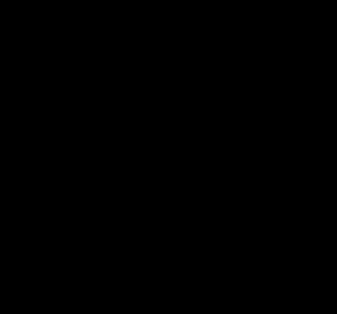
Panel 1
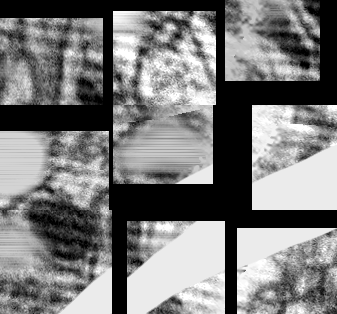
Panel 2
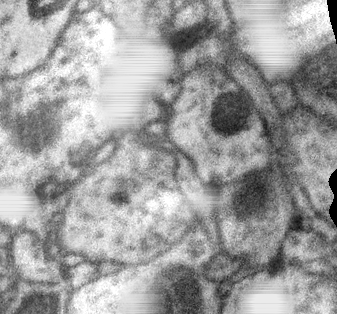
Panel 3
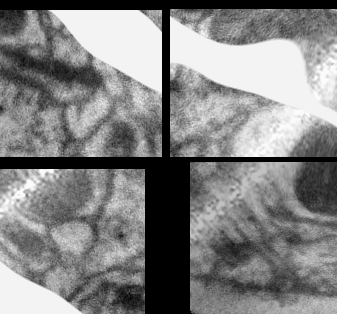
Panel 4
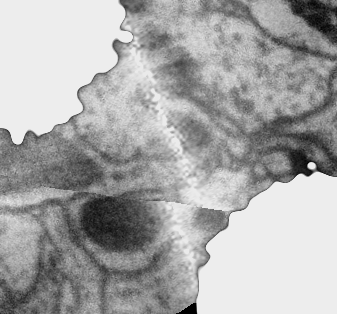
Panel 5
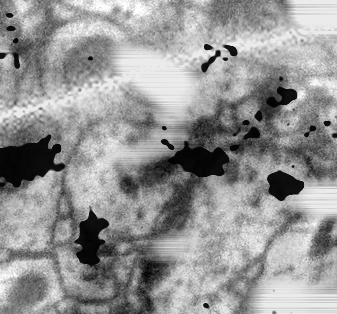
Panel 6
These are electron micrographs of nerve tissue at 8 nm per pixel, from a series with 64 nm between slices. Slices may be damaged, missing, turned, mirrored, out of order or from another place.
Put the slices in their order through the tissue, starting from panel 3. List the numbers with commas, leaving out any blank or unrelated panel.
3, 6, 5, 2, 4

